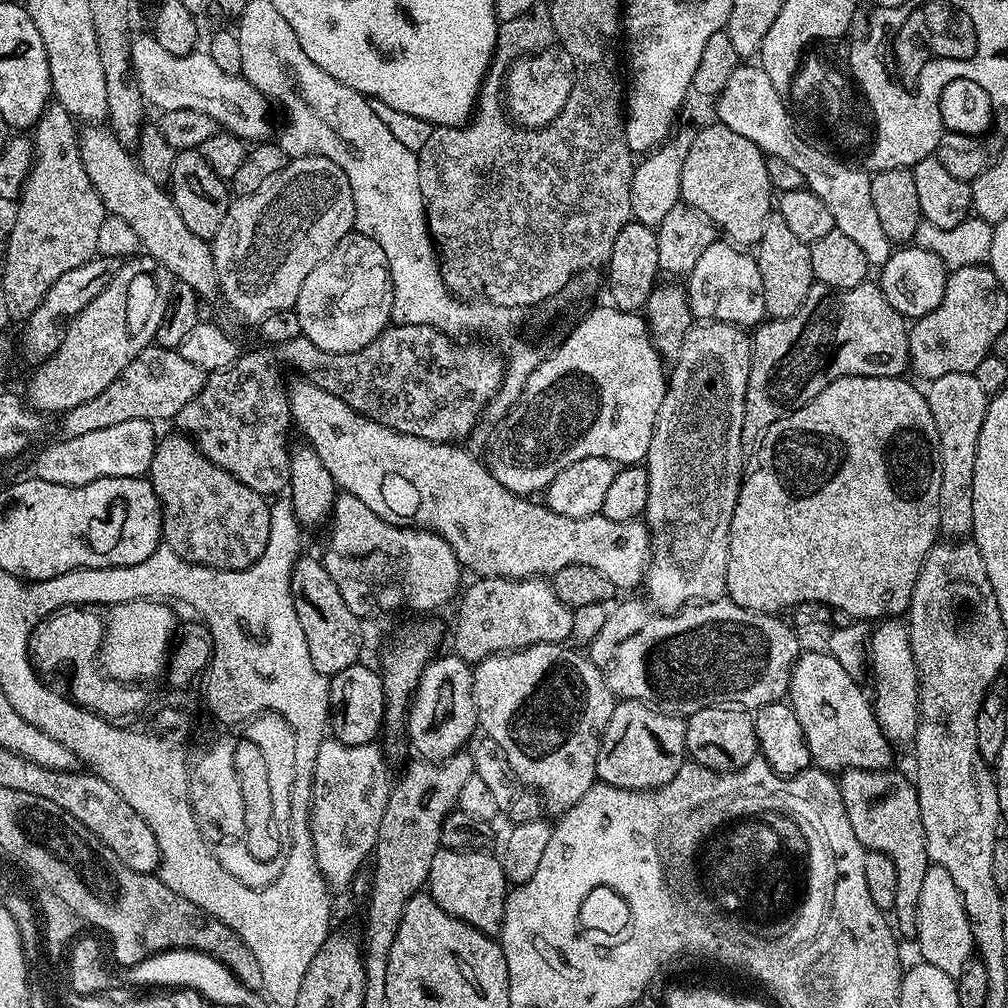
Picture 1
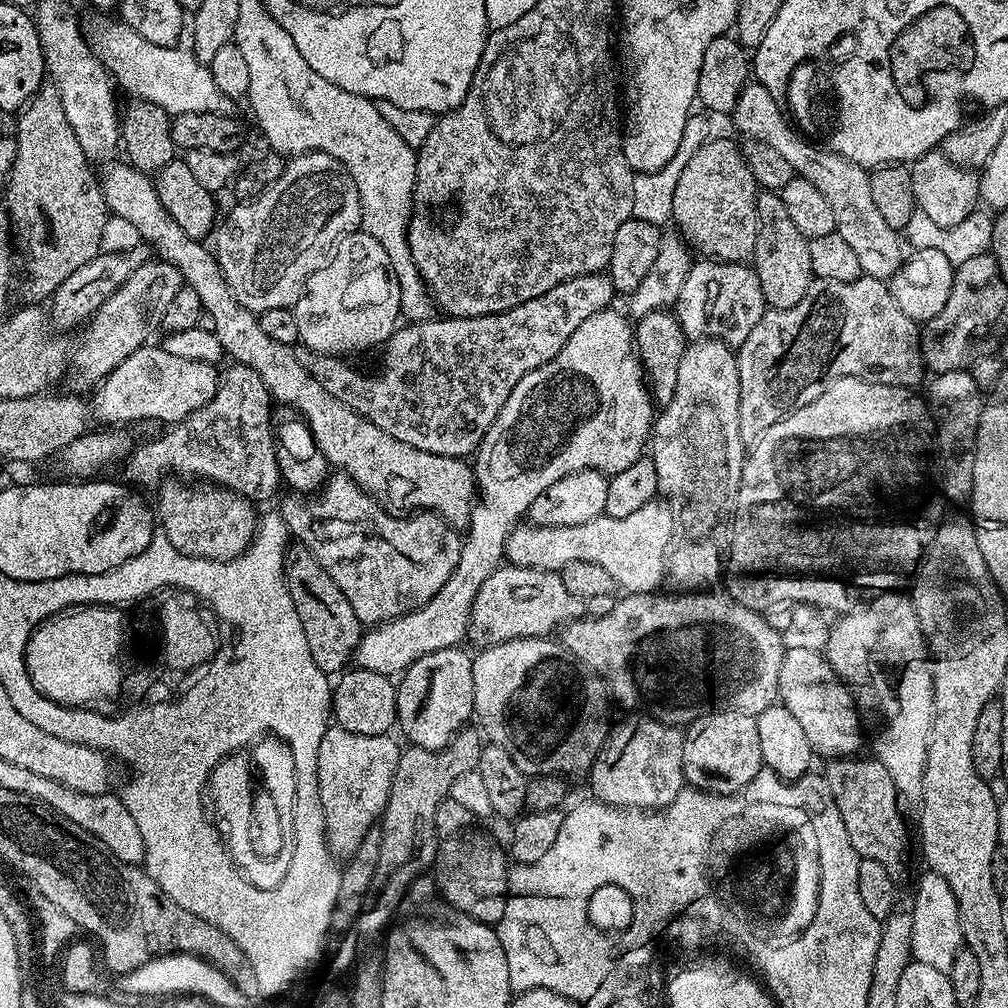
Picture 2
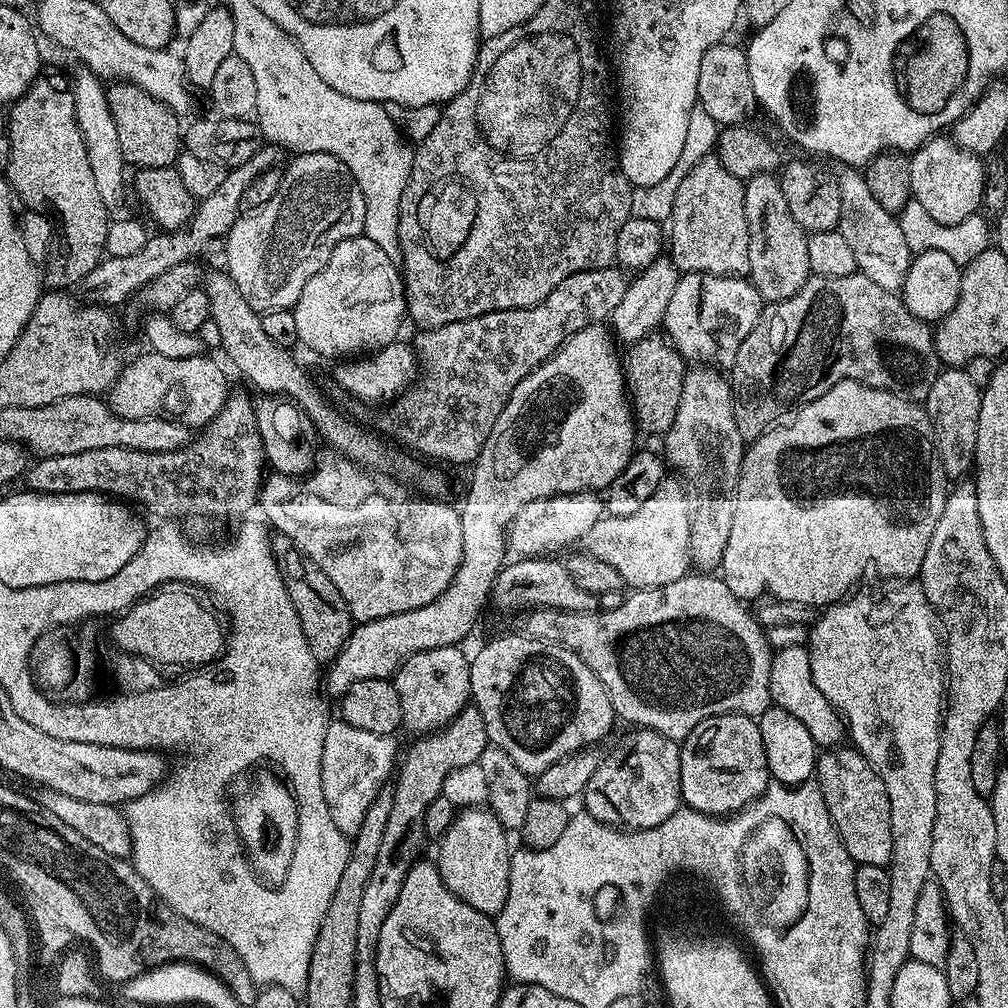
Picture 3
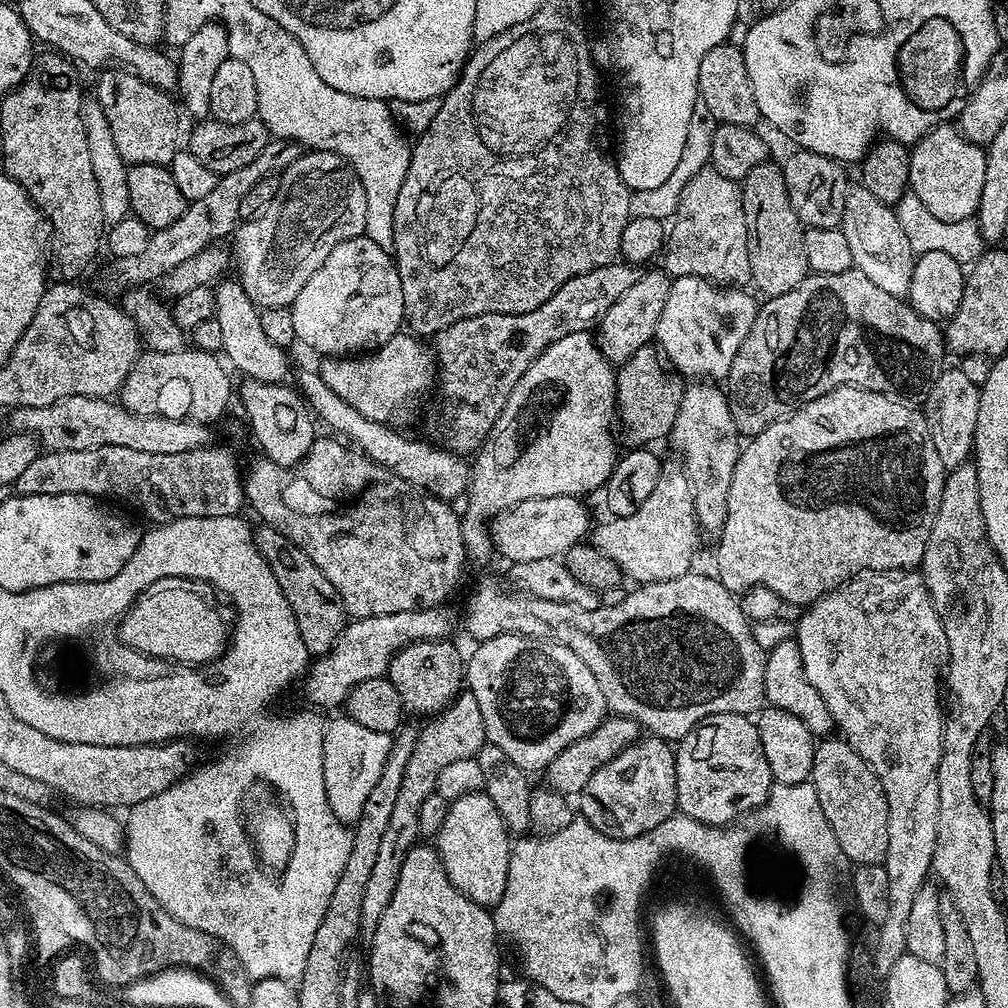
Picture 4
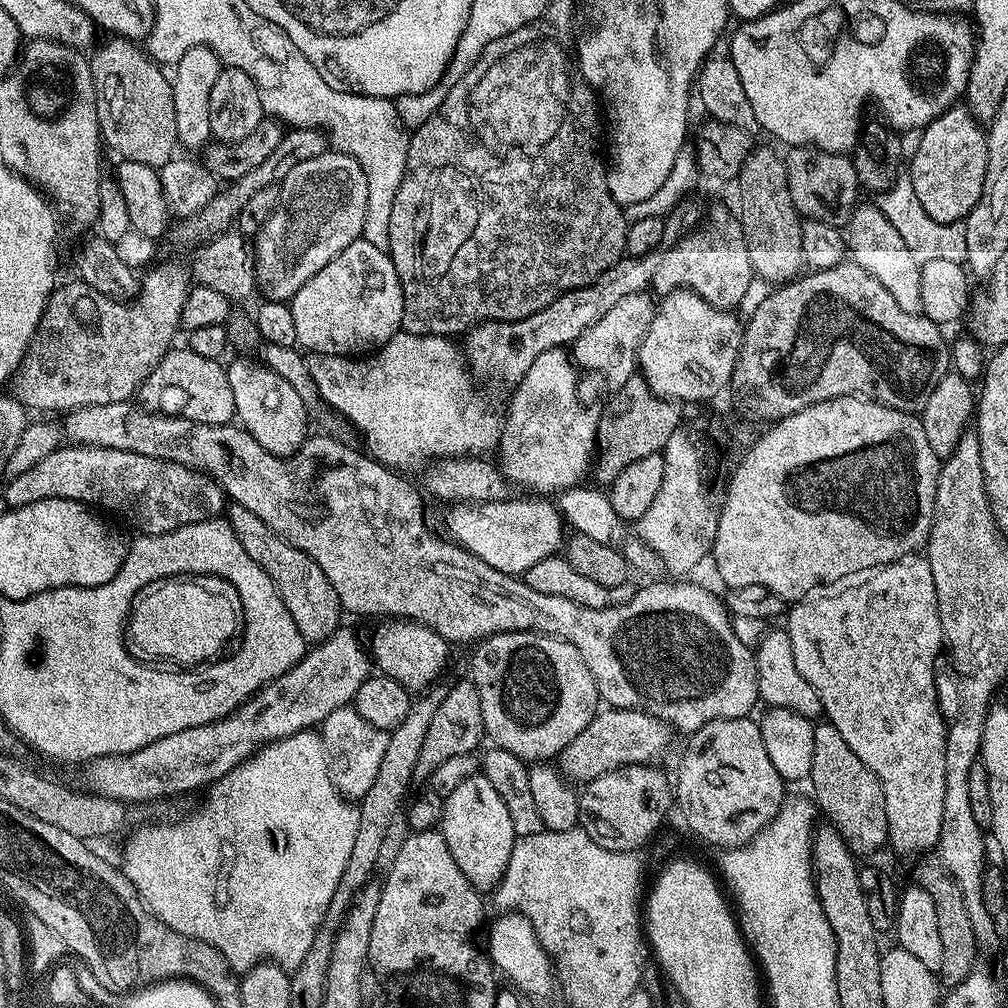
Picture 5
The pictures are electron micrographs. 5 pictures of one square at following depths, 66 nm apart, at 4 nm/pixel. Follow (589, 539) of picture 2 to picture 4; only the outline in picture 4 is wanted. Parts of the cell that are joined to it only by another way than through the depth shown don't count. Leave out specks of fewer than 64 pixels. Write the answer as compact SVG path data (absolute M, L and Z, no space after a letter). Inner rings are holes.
M665 459L660 469L658 486L654 494L629 516L612 516L605 524L591 529L590 543L606 558L614 558L621 573L637 585L653 584L670 578L685 576L693 567L696 543L702 537L702 529L692 500L692 483L684 473L683 463Z

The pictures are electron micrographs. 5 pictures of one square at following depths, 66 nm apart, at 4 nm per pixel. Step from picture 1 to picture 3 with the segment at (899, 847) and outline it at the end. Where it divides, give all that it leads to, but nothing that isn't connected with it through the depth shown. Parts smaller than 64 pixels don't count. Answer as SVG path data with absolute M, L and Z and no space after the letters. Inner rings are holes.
M836 746L824 750L817 755L814 779L822 790L822 798L826 798L826 806L830 810L830 818L834 822L836 832L842 838L842 846L846 846L846 854L857 864L870 866L887 866L892 857L892 831L890 830L890 798L886 794L884 779L866 762L862 753L855 747Z

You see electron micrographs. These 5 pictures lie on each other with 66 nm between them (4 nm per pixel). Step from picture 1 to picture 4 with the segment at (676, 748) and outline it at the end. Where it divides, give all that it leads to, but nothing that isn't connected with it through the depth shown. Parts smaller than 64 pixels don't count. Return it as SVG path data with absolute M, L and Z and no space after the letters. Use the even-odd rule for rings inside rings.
M641 735L590 777L578 794L579 800L579 815L608 836L629 840L654 830L654 826L666 822L677 811L673 745L659 736Z

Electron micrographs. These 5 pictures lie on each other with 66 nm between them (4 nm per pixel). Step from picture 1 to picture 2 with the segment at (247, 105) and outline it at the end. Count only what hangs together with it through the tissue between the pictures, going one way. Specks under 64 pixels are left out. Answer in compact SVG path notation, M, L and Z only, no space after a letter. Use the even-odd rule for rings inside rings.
M92 14L88 21L83 21L82 31L92 53L103 62L113 81L129 92L129 97L154 102L154 106L162 106L169 117L191 112L228 114L233 111L233 101L214 86L211 67L187 47L154 46L154 42L146 42L146 38L142 38L142 34L134 31L129 24L106 14Z

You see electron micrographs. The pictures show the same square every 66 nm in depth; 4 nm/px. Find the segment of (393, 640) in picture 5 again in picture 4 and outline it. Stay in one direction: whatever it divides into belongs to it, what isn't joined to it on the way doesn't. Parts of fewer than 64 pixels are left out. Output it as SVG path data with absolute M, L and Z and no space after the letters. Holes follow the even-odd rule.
M451 639L423 640L406 646L390 662L387 680L404 703L405 713L423 718L431 718L443 712L451 704L452 699L462 690L466 680L466 660L458 649L452 645Z

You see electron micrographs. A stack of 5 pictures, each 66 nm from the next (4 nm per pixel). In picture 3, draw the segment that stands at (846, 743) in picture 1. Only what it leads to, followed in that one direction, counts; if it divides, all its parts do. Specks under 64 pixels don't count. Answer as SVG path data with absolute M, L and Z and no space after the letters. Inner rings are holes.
M786 646L773 655L770 666L770 694L772 704L794 714L794 718L798 718L798 722L802 722L802 726L810 730L810 738L814 738L814 742L821 749L831 749L843 741L840 739L845 739L846 725L840 713L828 701L826 694L822 694L822 690L818 690L818 686L814 684L807 647Z

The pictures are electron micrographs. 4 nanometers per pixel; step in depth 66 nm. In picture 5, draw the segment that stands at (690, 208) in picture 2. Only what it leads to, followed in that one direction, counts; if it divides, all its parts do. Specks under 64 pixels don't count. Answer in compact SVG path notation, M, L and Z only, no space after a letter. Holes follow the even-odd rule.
M716 208L709 216L707 213L699 227L663 251L662 262L658 262L658 274L654 274L650 288L659 294L688 288L710 302L710 306L736 310L742 298L746 298L746 290L753 279L750 250L746 250L746 238L739 219L724 208Z

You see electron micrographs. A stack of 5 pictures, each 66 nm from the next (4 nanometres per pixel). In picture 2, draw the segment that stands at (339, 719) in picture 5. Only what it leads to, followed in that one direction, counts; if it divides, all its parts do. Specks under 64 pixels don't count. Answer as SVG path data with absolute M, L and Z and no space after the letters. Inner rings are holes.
M329 726L322 734L322 746L318 746L318 794L322 798L328 848L337 858L353 856L362 846L362 838L377 827L384 815L392 775L402 751L392 739L391 735L350 734L350 730L335 726Z

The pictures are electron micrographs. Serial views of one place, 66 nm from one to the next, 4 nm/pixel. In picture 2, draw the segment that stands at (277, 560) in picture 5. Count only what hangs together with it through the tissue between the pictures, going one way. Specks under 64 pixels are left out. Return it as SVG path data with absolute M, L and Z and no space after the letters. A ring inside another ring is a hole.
M289 543L284 555L284 577L294 598L294 610L298 610L298 622L302 622L302 631L306 633L306 646L310 646L310 658L318 670L329 674L340 674L349 667L355 657L356 647L360 644L362 625L346 602L346 594L338 590L334 578L322 570L318 558L305 544ZM336 672L336 673L335 673Z

